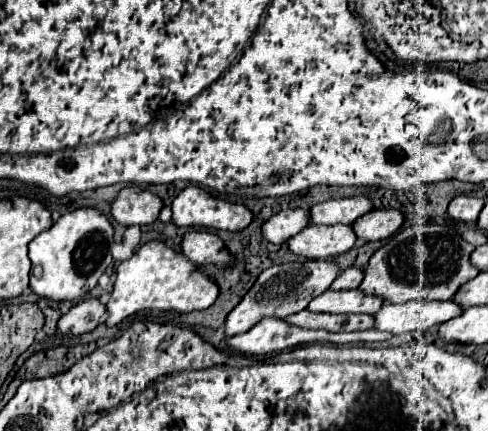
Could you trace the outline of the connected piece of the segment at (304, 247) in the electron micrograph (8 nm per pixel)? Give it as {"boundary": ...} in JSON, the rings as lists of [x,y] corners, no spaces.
{"boundary":[[[308,225],[294,235],[288,245],[290,251],[306,259],[328,259],[350,251],[358,237],[350,225]]]}

